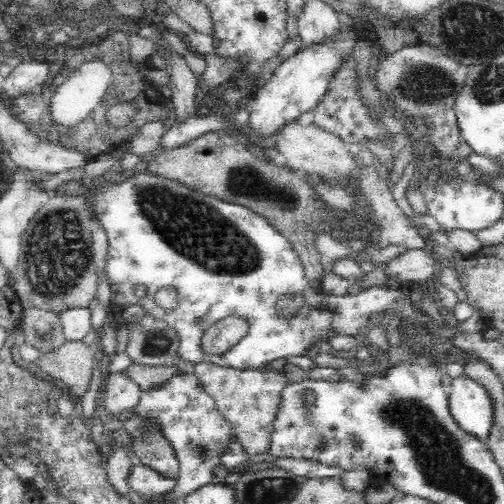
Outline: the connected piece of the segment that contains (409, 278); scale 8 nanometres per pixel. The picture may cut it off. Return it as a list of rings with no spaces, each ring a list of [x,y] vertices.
[[[408,249],[405,253],[389,260],[386,276],[396,276],[409,284],[428,282],[438,276],[441,267],[437,255],[429,250]]]

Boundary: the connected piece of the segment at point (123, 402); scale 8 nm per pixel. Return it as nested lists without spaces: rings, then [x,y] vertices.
[[[126,371],[109,375],[104,396],[105,408],[111,416],[125,415],[138,406],[142,398],[142,387]]]

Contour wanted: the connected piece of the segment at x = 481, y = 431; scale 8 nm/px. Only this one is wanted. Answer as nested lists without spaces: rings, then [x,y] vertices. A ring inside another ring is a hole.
[[[461,375],[453,378],[447,393],[450,412],[461,428],[488,442],[494,424],[494,399],[488,387]]]

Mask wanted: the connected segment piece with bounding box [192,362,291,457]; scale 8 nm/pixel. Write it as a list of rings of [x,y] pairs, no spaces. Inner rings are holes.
[[[208,362],[195,365],[192,374],[200,381],[206,395],[212,398],[221,420],[228,425],[230,435],[241,446],[246,457],[270,453],[275,440],[274,422],[282,410],[282,392],[290,386],[290,380],[283,370],[269,368],[234,370]]]

